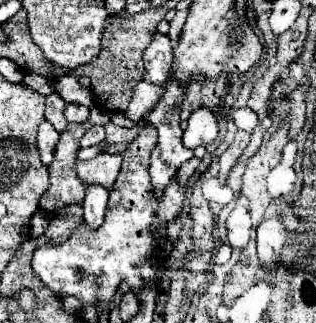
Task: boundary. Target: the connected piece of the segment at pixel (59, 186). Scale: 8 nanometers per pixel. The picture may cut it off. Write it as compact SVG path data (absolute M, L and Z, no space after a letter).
M94 108L90 112L90 118L82 124L68 124L66 126L66 132L60 134L60 140L58 140L58 148L54 152L54 162L50 164L50 186L48 190L44 192L44 196L40 198L38 202L38 210L48 218L48 220L54 220L60 216L60 210L72 206L72 204L80 204L82 202L82 196L84 196L84 184L82 180L78 178L76 174L76 162L78 162L78 150L80 150L80 138L84 136L86 130L90 130L92 126L104 126L108 120L112 118L110 112L104 112L100 108Z

